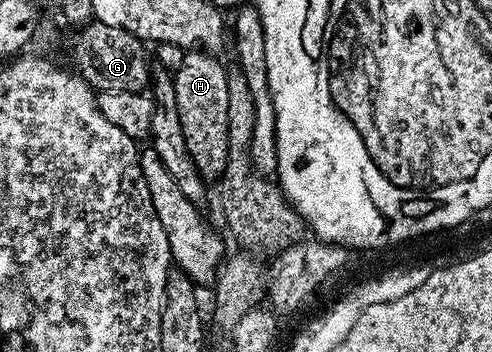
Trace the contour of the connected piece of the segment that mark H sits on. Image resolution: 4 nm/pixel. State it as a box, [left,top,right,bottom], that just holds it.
[172,50,229,182]

